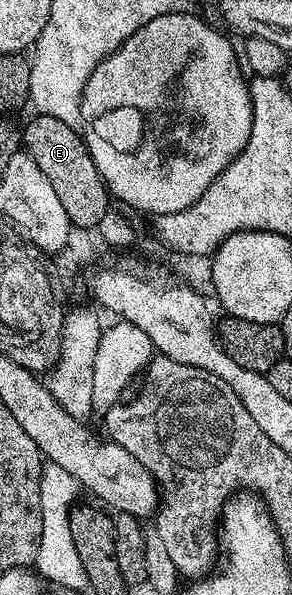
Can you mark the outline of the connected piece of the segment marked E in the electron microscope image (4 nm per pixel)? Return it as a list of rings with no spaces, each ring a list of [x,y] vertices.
[[[38,113],[32,114],[27,127],[22,128],[23,147],[27,154],[37,161],[41,173],[49,177],[49,185],[61,200],[61,205],[69,217],[72,228],[98,228],[101,217],[112,206],[113,199],[107,190],[107,183],[101,177],[97,165],[87,148],[87,142],[76,128],[65,125],[65,121],[57,121],[57,117],[49,117]]]

